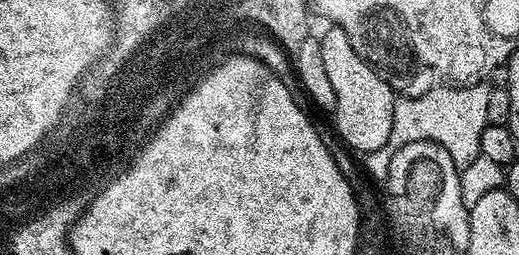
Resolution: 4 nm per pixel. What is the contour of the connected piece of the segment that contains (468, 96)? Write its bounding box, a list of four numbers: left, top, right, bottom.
[362,83,490,182]

